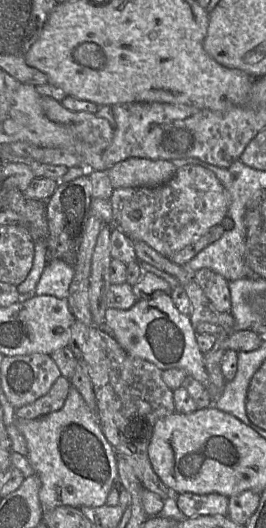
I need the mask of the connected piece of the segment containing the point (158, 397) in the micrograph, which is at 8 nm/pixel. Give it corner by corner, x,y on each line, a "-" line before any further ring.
76,320
68,346
77,361
86,367
96,398
96,417
117,456
128,461
142,486
163,500
174,493
154,472
148,446
157,421
175,412
173,391
164,383
162,370
146,360
125,352
111,334

